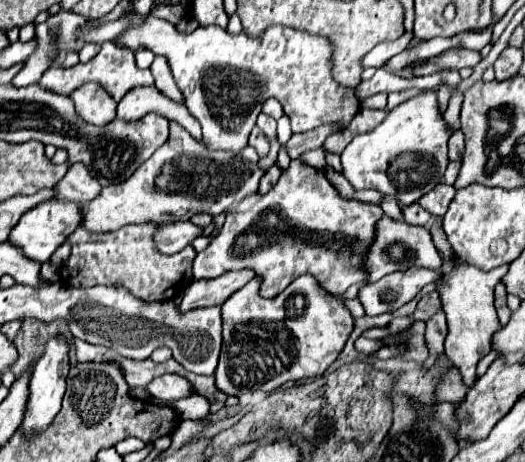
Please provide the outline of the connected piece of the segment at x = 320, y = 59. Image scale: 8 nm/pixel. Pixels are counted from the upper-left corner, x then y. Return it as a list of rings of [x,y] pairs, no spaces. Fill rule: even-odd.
[[[147,17],[145,23],[125,31],[119,43],[131,51],[143,45],[155,55],[167,57],[189,113],[201,123],[203,145],[207,149],[241,153],[247,147],[253,121],[269,97],[275,97],[283,105],[291,117],[293,133],[311,131],[333,121],[345,125],[359,111],[355,91],[331,77],[329,43],[305,31],[273,25],[261,37],[253,39],[245,33],[229,35],[217,25],[207,25],[185,35],[165,19]]]

